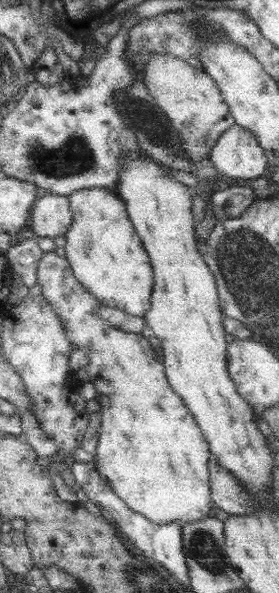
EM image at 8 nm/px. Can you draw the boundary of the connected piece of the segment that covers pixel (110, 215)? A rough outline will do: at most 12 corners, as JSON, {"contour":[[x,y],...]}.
{"contour":[[112,188],[69,197],[65,249],[103,305],[146,317],[156,269]]}

